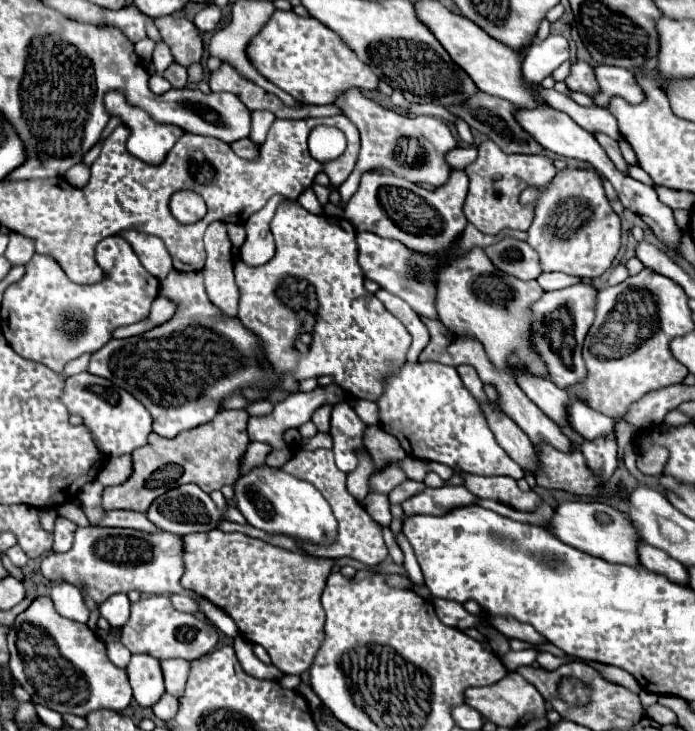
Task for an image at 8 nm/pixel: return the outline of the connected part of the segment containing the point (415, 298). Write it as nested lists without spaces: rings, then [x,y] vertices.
[[[359,233],[357,245],[359,245],[359,265],[361,265],[367,279],[379,283],[389,293],[407,301],[415,313],[419,313],[423,317],[437,317],[437,311],[435,311],[437,261],[435,259],[411,253],[399,241],[383,239],[383,237],[377,237],[373,233]]]

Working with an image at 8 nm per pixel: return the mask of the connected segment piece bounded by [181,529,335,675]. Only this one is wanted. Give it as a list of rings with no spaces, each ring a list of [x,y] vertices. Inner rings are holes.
[[[213,529],[209,533],[191,533],[183,537],[185,541],[185,573],[181,577],[181,585],[209,599],[213,605],[221,607],[227,615],[233,617],[241,635],[257,645],[263,645],[271,657],[271,663],[283,673],[301,675],[309,669],[313,655],[323,643],[325,631],[325,611],[321,607],[321,593],[329,573],[333,571],[333,559],[321,557],[305,557],[295,551],[287,551],[265,543],[261,539],[247,537],[243,533],[225,533]]]

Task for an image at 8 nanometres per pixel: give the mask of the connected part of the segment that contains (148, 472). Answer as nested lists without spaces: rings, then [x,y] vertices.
[[[243,409],[221,410],[213,423],[205,423],[205,427],[195,427],[193,431],[181,431],[181,435],[173,439],[151,433],[147,445],[133,451],[133,475],[123,485],[105,489],[101,501],[103,511],[127,509],[147,513],[153,499],[185,483],[195,483],[205,493],[213,493],[223,485],[233,485],[239,475],[241,459],[251,443],[247,437],[248,419],[249,414]]]

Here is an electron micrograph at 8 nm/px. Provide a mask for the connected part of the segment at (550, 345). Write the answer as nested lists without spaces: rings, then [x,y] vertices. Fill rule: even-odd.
[[[579,283],[559,291],[547,291],[537,303],[533,303],[533,351],[545,359],[551,381],[561,389],[579,383],[587,373],[581,347],[589,327],[593,325],[595,297],[597,291],[591,285]]]

